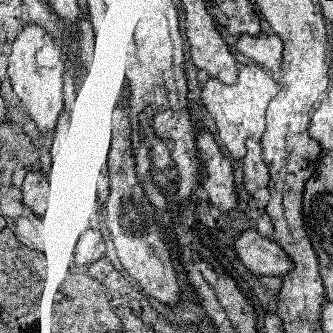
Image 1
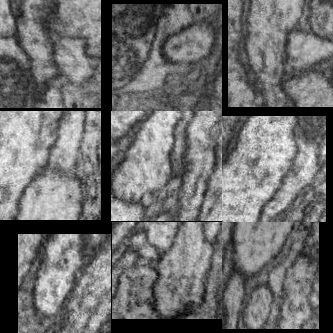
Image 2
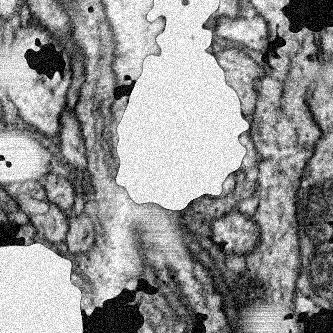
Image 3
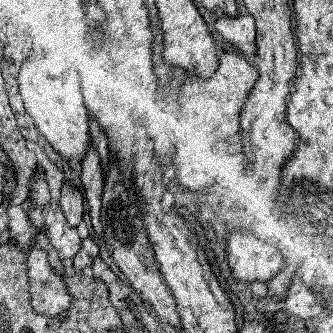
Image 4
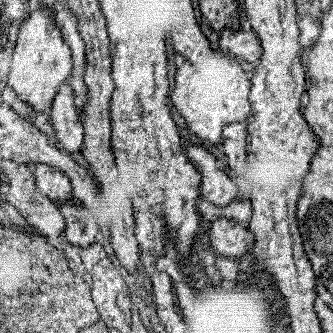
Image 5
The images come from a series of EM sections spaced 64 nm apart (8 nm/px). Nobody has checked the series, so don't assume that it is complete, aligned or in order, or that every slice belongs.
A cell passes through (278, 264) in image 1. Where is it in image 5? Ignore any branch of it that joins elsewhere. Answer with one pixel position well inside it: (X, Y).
(228, 238)

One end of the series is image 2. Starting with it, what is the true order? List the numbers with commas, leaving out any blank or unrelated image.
2, 4, 1, 3, 5

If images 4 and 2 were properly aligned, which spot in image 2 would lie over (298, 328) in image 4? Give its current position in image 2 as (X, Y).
(147, 107)

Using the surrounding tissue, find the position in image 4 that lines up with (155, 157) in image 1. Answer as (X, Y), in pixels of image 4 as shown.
(143, 161)

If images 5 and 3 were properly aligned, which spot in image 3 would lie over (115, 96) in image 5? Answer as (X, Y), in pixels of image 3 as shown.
(120, 106)

